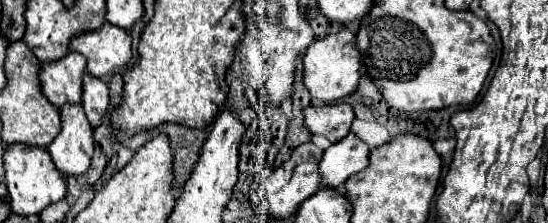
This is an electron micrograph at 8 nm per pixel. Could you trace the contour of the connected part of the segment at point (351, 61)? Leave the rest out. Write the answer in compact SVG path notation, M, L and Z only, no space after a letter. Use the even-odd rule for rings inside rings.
M345 27L339 33L327 35L325 39L319 39L309 45L303 57L303 81L309 93L319 101L325 103L341 101L343 97L351 95L357 89L359 67L361 67L361 53L357 53L355 35Z

